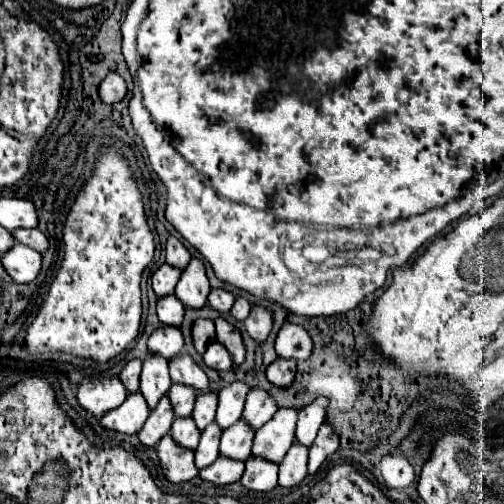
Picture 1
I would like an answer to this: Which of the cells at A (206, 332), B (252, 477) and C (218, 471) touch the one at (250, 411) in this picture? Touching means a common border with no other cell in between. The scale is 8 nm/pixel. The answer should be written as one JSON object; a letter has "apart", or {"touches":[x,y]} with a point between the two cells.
{"A":"apart","B":"apart","C":"apart"}

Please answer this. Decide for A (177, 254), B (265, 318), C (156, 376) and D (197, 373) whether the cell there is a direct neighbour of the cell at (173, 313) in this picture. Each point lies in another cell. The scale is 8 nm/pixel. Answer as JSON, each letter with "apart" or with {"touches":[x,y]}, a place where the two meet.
{"A":"apart","B":"apart","C":"apart","D":"apart"}

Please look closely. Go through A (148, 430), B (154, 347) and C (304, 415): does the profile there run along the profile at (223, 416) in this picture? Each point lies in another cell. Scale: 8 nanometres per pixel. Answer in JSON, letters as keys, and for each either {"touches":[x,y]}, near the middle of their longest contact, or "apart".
{"A":"apart","B":"apart","C":"apart"}

